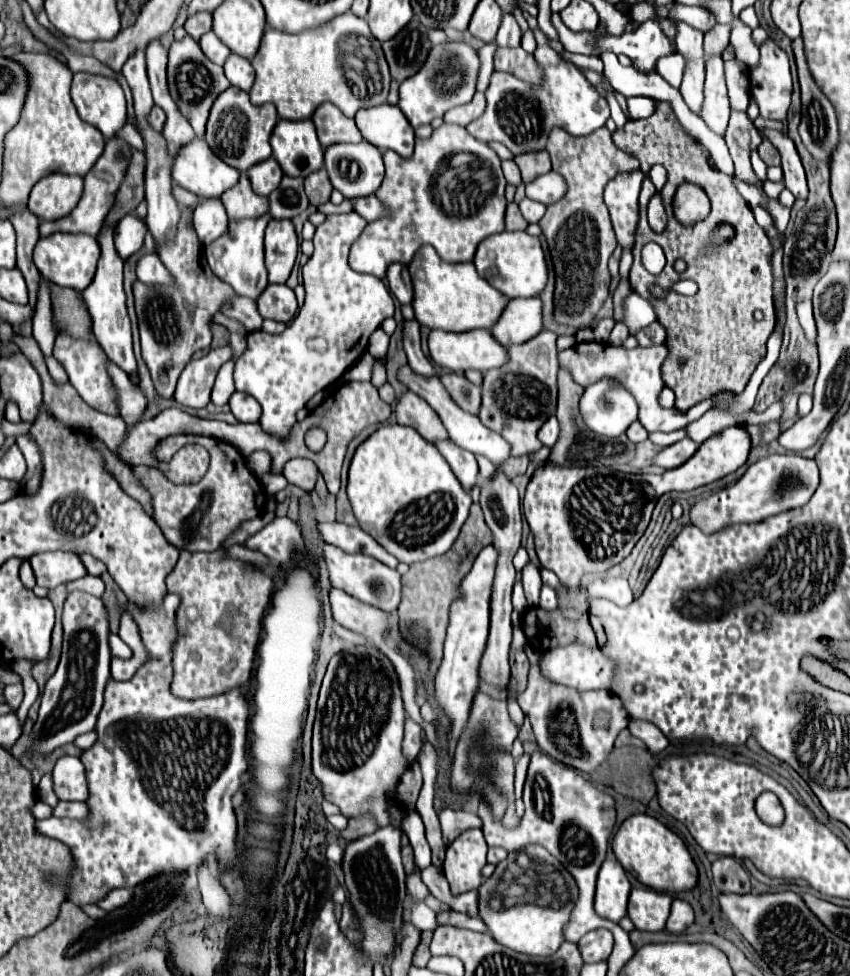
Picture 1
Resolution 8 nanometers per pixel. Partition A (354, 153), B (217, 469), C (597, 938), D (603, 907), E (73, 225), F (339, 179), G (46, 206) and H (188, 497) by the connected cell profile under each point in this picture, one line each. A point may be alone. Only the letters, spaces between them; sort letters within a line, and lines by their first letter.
A F
B H
C
D
E
G

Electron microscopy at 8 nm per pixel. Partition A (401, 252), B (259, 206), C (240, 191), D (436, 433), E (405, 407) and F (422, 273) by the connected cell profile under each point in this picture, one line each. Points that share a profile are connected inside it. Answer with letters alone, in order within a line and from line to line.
A
B C
D E
F

